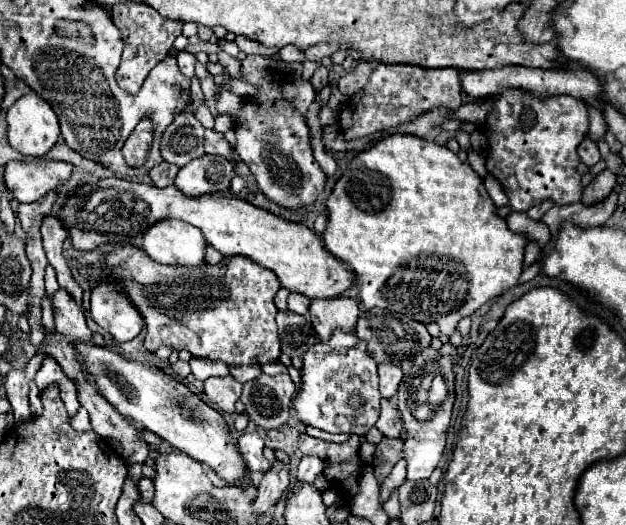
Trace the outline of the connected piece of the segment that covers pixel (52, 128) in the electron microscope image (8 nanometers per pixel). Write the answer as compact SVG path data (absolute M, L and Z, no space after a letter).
M35 92L21 96L7 110L9 144L25 156L45 156L59 140L59 120L53 108Z

